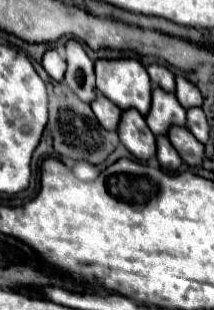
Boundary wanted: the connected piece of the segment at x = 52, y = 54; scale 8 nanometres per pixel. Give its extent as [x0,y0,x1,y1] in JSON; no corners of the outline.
[43,51,65,81]

